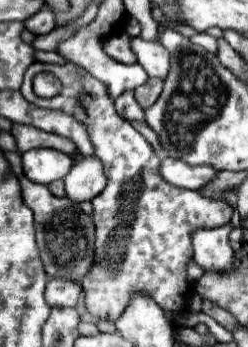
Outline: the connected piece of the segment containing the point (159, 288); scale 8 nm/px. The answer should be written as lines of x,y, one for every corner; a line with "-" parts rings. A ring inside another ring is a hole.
34,63
26,69
20,91
26,101
38,107
56,105
56,109
76,115
76,119
88,127
90,139
96,147
96,157
104,165
104,175
108,179
106,189
98,197
92,199
94,223
96,223
96,259
94,259
92,271
82,279
82,289
86,295
86,309
98,319
116,321
118,315
122,315
122,311
126,309
130,293
144,291
144,293
150,293
150,297
154,297
154,301
166,311
170,321
174,321
178,315
186,311
186,301
188,301
188,291
190,291
190,285
186,281
186,261
192,257
190,233
198,227
218,227
218,225
228,223
232,217
232,207
226,201
214,201
214,199
202,197
198,191
180,189
180,187
174,187
162,181
158,173
158,165
160,165
158,153
128,121
118,117
118,113
114,111
114,101
110,101
110,97
106,95
106,87
96,77
86,73
86,69
74,63
66,63
66,65
-
38,73
52,73
62,83
62,91
50,99
38,97
32,91
32,79

